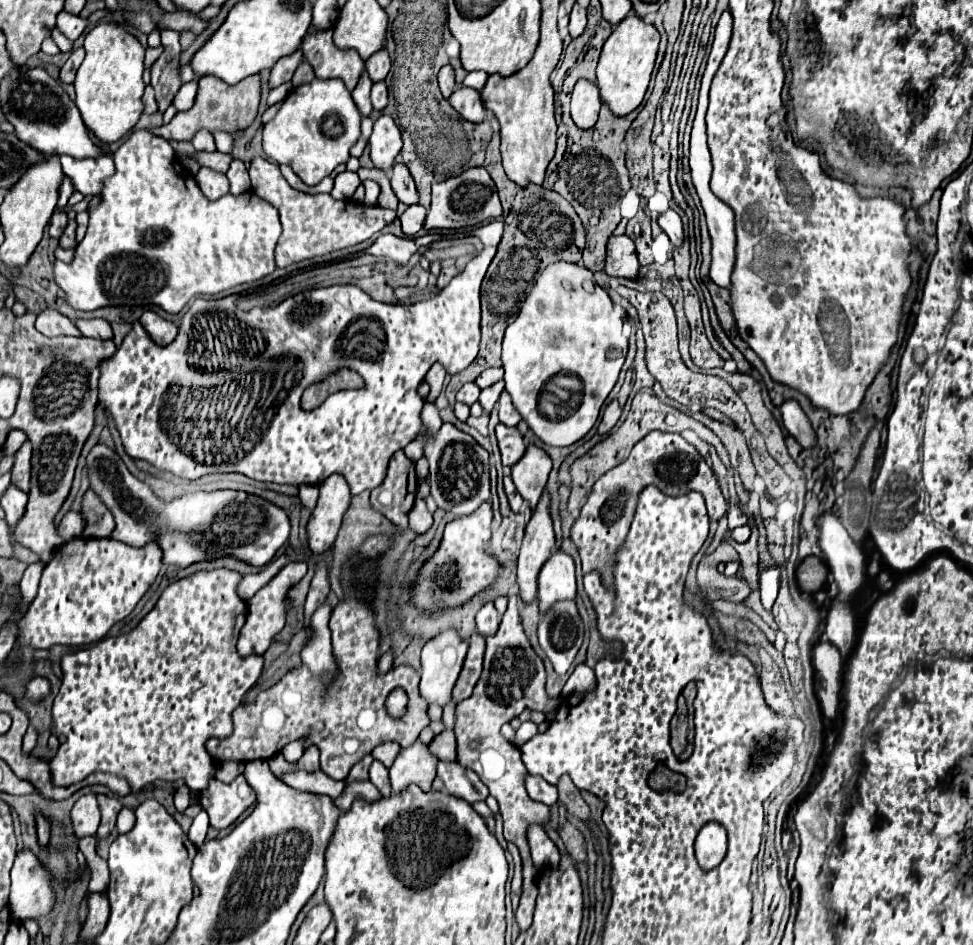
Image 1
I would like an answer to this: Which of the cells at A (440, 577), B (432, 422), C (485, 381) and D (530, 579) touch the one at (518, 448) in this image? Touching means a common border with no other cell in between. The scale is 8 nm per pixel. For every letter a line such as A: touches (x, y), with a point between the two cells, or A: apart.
A: apart
B: apart
C: apart
D: apart

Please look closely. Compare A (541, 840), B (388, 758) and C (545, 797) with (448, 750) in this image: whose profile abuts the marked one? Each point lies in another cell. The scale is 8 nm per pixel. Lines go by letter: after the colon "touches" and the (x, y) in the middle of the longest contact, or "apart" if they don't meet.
A: apart
B: apart
C: apart

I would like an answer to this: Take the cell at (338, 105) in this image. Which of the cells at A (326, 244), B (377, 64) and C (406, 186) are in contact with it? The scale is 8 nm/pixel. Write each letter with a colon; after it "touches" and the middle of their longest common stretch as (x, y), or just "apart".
A: touches (273, 161)
B: apart
C: apart

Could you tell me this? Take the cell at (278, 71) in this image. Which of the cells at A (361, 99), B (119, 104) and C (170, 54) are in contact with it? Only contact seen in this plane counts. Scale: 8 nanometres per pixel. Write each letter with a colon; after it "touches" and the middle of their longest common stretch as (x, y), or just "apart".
A: apart
B: apart
C: apart

